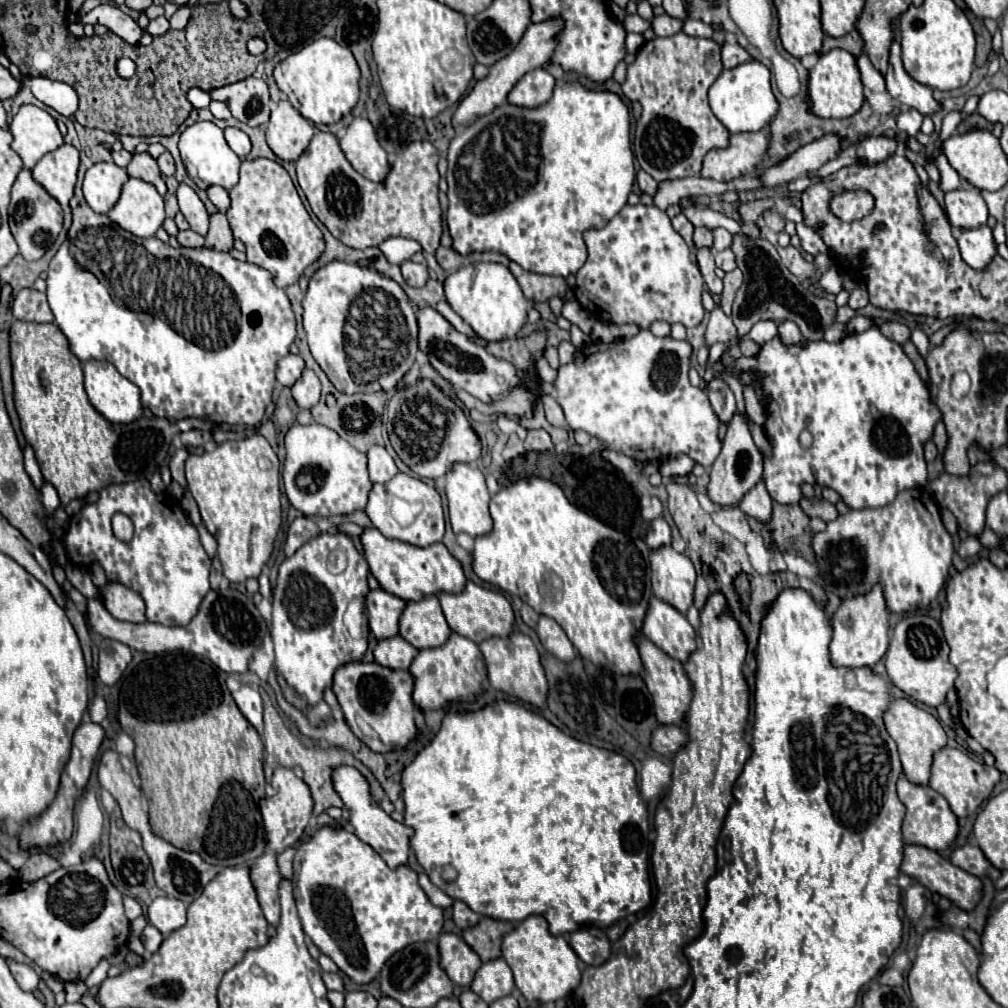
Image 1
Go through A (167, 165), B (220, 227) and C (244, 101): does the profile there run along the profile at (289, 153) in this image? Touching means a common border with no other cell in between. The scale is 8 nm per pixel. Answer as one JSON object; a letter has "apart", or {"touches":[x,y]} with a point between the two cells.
{"A":"apart","B":"apart","C":{"touches":[269,114]}}

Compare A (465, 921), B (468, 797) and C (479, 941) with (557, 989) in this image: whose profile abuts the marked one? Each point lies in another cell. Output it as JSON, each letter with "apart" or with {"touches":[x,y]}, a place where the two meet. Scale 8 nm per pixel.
{"A":"apart","B":{"touches":[546,921]},"C":{"touches":[502,938]}}

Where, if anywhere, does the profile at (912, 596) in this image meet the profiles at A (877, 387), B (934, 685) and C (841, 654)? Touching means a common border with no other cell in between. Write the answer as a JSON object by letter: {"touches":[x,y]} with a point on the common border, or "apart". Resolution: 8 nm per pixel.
{"A":{"touches":[877,507]},"B":{"touches":[912,612]},"C":{"touches":[868,592]}}

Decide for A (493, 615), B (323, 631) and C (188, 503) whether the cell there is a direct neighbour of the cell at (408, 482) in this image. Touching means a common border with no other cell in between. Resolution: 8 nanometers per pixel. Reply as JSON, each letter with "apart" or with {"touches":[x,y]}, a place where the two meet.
{"A":"apart","B":"apart","C":"apart"}

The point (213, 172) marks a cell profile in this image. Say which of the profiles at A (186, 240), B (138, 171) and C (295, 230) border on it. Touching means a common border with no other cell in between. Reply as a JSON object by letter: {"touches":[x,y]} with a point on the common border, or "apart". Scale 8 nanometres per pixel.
{"A":"apart","B":"apart","C":{"touches":[239,176]}}

